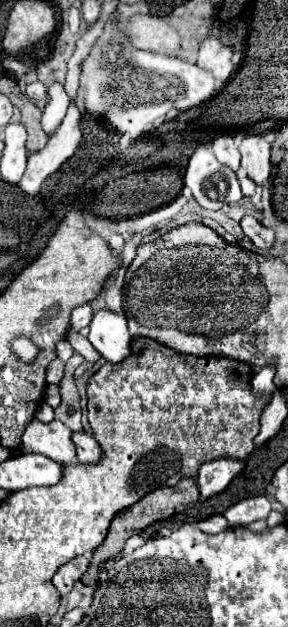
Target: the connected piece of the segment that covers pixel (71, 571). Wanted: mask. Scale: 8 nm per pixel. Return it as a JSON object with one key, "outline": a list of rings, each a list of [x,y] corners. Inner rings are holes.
{"outline":[[[79,556],[79,558],[73,558],[71,562],[63,564],[55,576],[53,576],[53,584],[55,588],[59,590],[61,596],[65,596],[67,592],[71,592],[73,584],[77,580],[81,580],[81,576],[87,572],[87,566],[89,566],[89,558],[87,556]]]}

